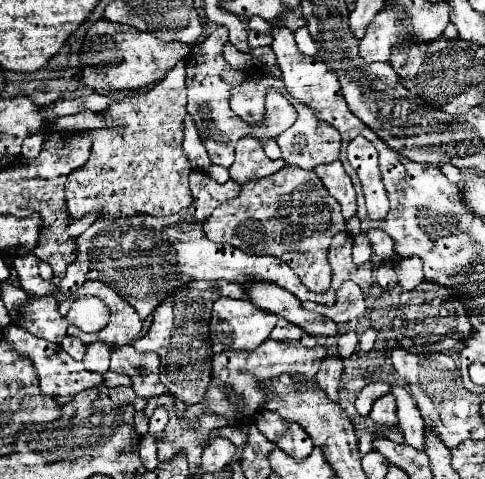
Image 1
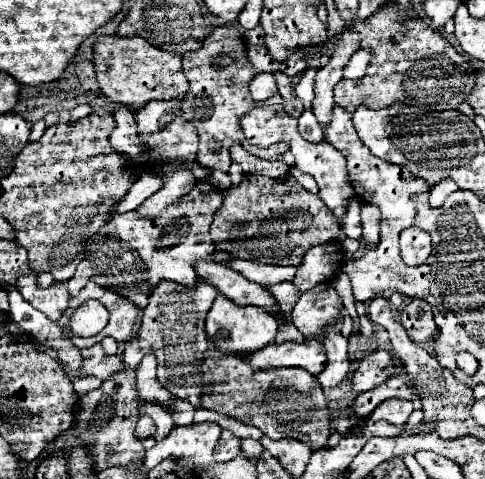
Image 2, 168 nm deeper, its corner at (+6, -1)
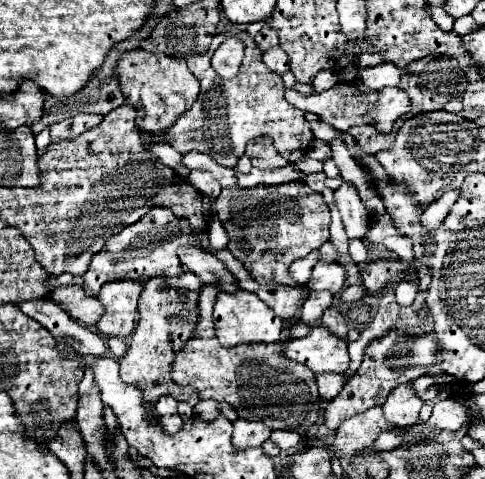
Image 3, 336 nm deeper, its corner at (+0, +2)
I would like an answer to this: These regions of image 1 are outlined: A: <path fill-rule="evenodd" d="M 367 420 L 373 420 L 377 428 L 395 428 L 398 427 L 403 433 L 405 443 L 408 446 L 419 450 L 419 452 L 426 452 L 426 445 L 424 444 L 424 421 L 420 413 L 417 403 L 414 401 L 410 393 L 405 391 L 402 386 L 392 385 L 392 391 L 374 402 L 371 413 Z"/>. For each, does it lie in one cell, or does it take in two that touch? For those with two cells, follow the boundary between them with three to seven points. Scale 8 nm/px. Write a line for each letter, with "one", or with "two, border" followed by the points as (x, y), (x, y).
A: two, border (392, 392), (396, 402), (398, 426)

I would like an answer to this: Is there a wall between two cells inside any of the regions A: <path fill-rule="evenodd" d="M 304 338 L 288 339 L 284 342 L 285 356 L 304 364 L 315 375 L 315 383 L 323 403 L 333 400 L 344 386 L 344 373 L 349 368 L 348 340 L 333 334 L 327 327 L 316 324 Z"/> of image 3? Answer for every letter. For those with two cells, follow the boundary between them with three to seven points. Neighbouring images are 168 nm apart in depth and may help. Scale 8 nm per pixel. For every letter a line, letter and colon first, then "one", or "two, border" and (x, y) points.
A: two, border (316, 374), (324, 371), (343, 374)

